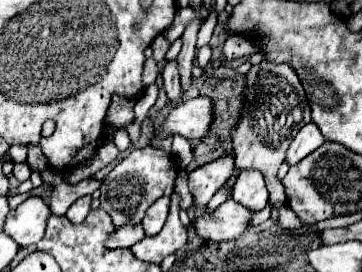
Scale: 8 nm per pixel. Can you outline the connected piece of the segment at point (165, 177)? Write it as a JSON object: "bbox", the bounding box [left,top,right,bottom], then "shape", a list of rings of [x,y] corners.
{"bbox":[101,146,179,226],"shape":[[[145,146],[133,150],[127,158],[123,158],[103,180],[101,184],[101,208],[111,216],[115,226],[125,224],[141,224],[147,208],[159,200],[161,196],[171,196],[179,166],[171,154],[161,148]]]}

